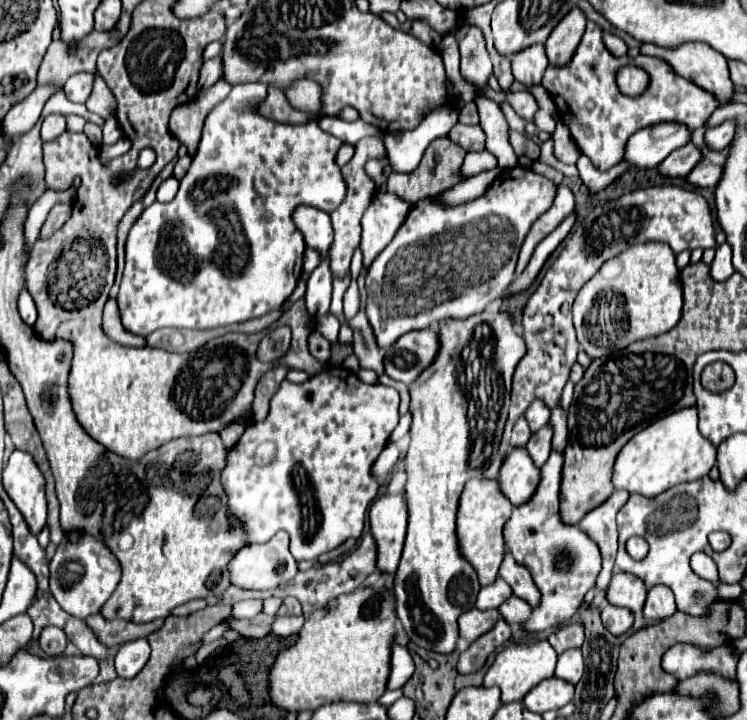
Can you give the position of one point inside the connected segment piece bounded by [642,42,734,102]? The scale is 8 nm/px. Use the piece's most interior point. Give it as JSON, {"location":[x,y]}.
{"location":[696,61]}

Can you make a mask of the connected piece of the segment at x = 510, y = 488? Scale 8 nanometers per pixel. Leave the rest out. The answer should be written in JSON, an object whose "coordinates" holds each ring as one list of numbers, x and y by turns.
{"coordinates":[[526,448,510,450,498,476,502,492,514,506,522,506,534,496,540,478,540,468,534,466]]}

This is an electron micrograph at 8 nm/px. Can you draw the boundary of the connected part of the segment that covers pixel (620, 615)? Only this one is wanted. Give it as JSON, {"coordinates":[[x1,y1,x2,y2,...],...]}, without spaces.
{"coordinates":[[608,604,602,610,602,622,606,622,606,628,618,636,630,630,630,626,634,624,634,614,628,608,618,608,618,606]]}

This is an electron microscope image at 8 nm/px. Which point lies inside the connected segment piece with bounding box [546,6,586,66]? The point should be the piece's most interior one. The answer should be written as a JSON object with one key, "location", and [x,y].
{"location":[563,40]}

